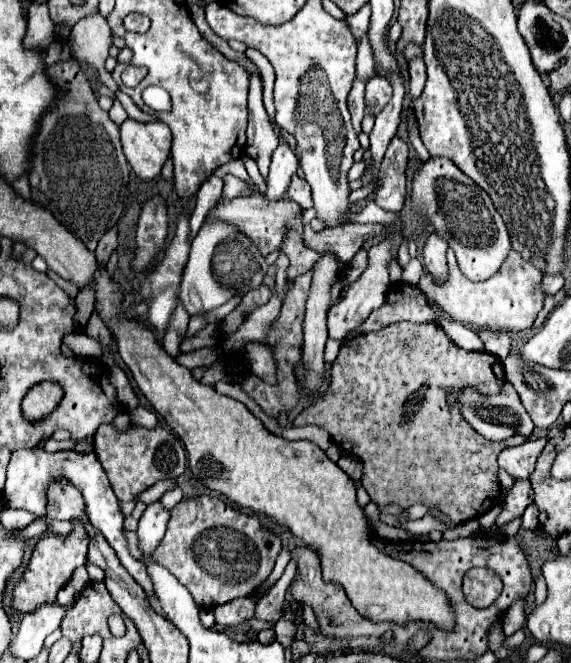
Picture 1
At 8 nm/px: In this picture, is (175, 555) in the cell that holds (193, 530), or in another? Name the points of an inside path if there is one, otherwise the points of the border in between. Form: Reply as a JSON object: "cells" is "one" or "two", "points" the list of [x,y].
{"cells":"one","points":[[186,545]]}

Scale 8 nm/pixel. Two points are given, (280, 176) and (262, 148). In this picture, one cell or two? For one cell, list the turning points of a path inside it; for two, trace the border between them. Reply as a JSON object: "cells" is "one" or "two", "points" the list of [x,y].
{"cells":"two","points":[[265,179],[268,177],[269,174],[269,167],[271,164],[272,154],[276,151],[276,148],[279,146],[279,143],[282,140]]}

